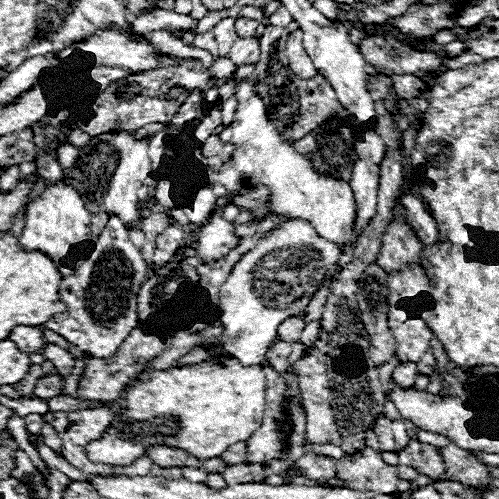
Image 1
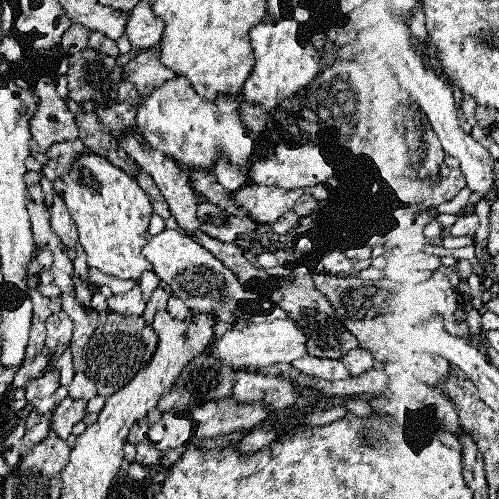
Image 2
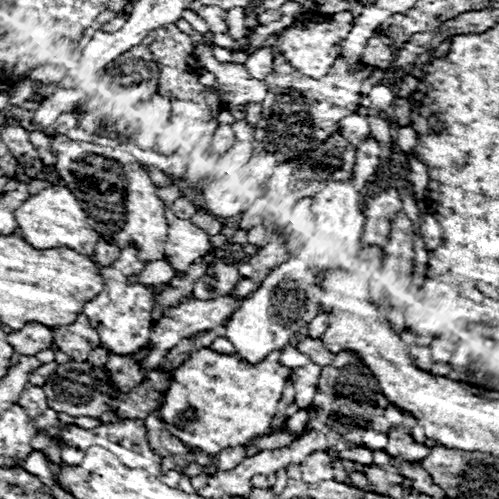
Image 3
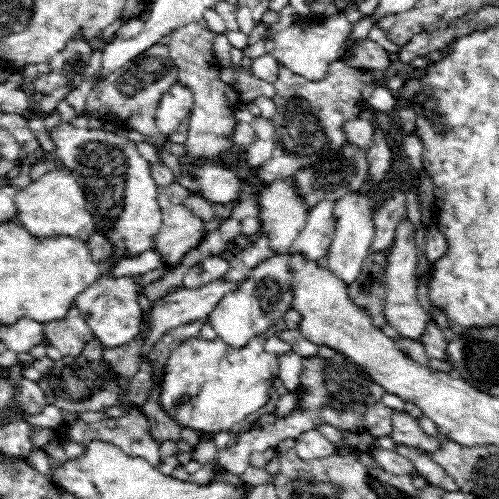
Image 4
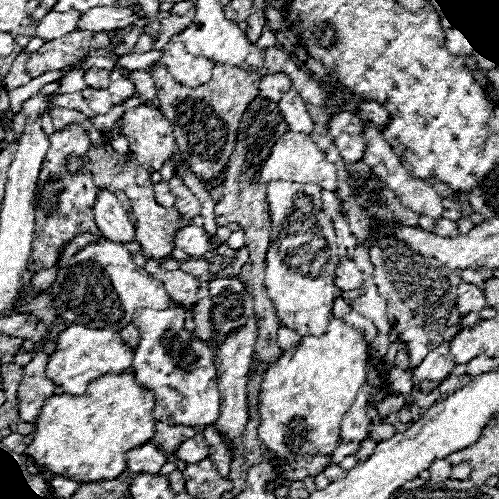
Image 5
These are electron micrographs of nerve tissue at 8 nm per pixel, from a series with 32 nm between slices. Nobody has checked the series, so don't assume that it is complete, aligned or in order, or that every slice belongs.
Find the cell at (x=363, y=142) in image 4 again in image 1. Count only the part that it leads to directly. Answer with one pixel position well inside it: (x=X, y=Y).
(x=371, y=146)

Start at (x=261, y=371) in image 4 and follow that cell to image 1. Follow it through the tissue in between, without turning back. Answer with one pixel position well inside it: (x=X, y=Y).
(x=198, y=410)

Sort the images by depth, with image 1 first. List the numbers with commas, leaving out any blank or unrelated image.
1, 5, 2, 3, 4

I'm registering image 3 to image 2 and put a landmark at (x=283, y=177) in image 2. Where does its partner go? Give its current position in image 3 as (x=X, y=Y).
(x=156, y=229)

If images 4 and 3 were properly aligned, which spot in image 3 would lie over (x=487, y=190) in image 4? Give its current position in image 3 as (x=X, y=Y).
(x=483, y=183)

